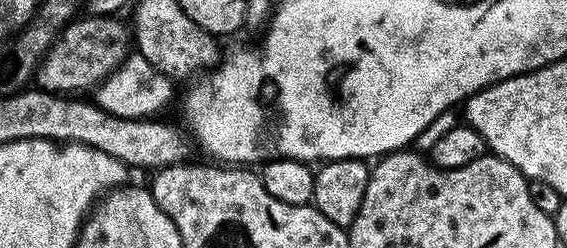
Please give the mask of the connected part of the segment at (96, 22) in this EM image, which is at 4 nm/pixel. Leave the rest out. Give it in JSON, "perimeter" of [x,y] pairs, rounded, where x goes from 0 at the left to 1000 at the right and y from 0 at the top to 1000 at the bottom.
{"perimeter":[[[139,65],[92,173],[67,262],[65,355],[86,375],[111,383],[145,383],[150,359],[164,363],[208,266],[220,250],[233,210],[233,133],[206,65],[160,69]]]}

